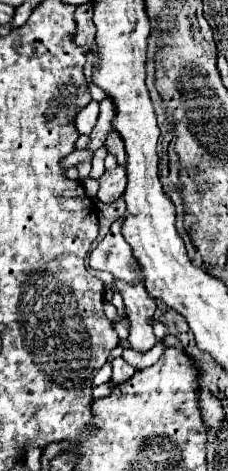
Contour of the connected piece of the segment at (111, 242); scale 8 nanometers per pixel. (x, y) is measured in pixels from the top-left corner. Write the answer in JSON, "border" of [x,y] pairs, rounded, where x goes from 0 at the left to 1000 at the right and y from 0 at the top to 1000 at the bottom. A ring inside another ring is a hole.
{"border":[[[535,461],[491,473],[474,499],[430,516],[430,524],[386,541],[386,563],[430,575],[474,575],[518,592],[544,597],[605,597],[623,592],[623,571],[579,541],[570,520],[544,512],[526,482]]]}

